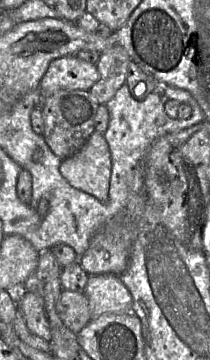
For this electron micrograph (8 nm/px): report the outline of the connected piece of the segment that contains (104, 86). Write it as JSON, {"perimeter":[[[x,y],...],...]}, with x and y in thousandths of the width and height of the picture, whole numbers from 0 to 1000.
{"perimeter":[[[543,128],[476,150],[462,175],[471,222],[424,250],[471,292],[505,289],[595,231],[619,172],[576,128]]]}

